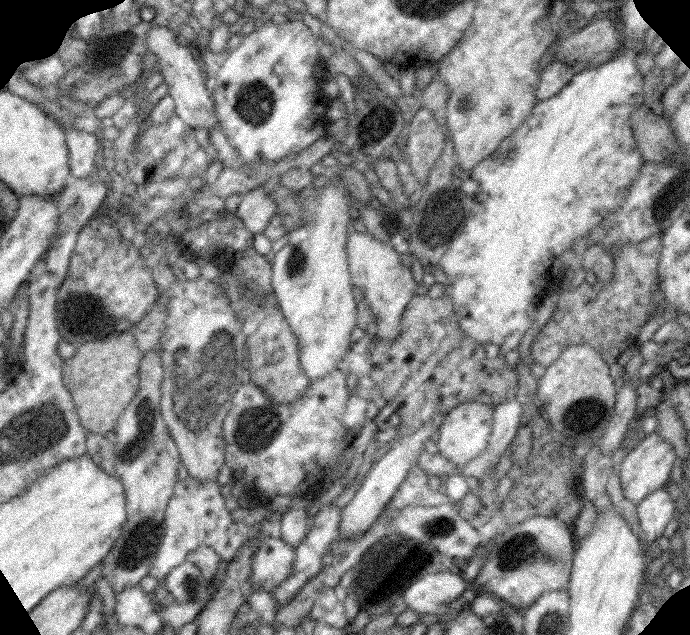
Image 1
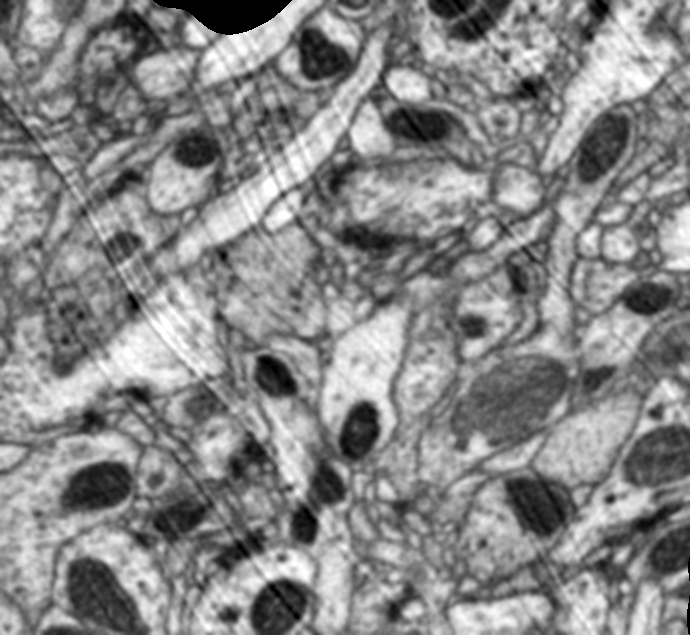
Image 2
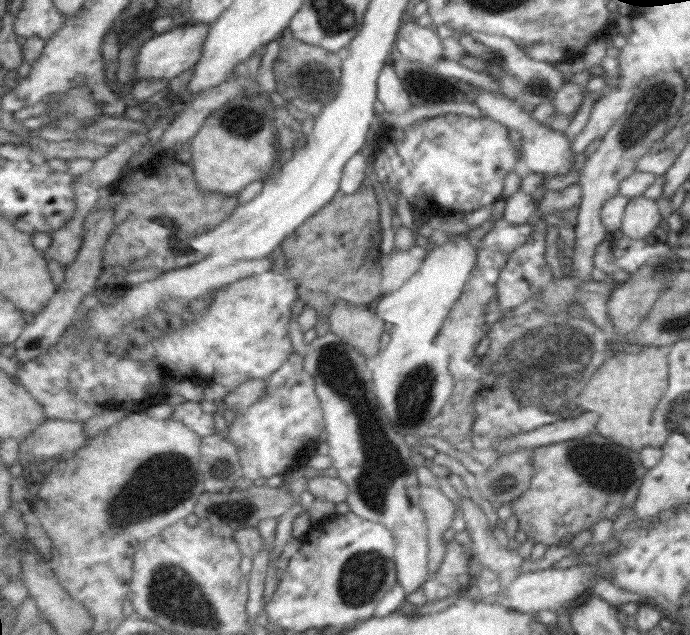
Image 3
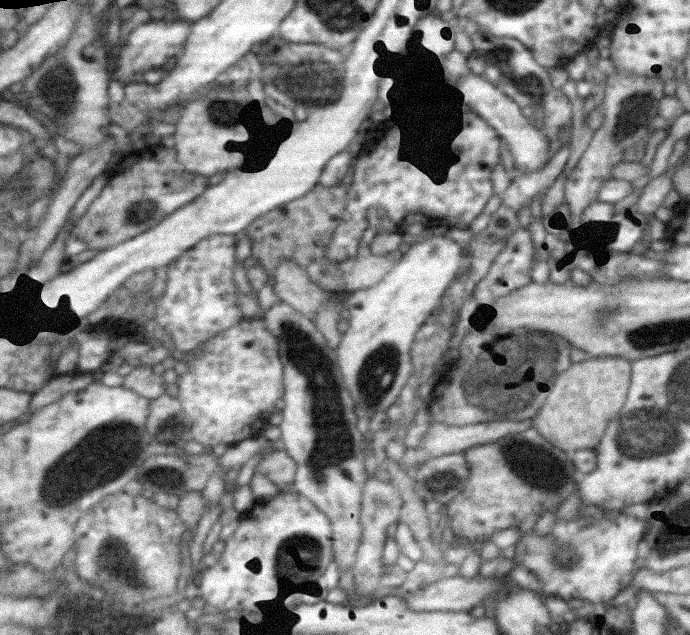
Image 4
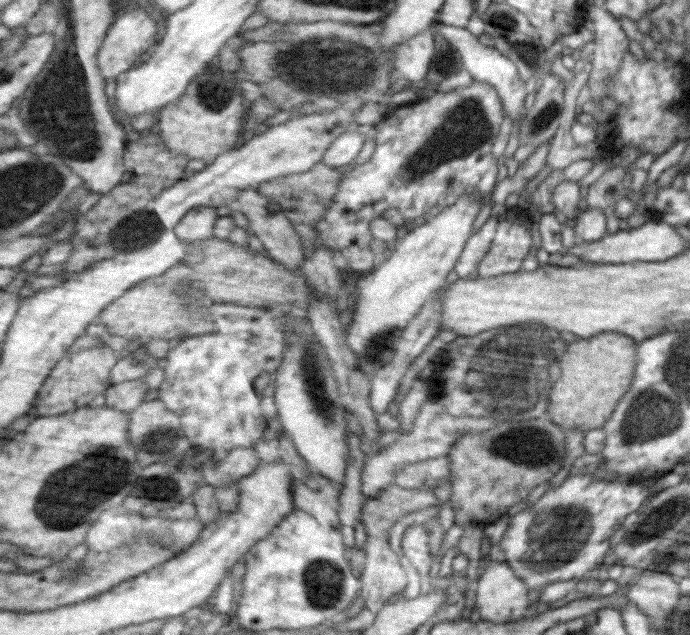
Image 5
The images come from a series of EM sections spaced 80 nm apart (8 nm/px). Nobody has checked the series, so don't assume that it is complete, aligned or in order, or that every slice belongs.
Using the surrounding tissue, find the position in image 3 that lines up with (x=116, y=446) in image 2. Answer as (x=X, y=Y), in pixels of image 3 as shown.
(x=182, y=433)

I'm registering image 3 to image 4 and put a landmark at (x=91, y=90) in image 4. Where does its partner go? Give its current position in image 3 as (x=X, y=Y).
(x=92, y=113)

